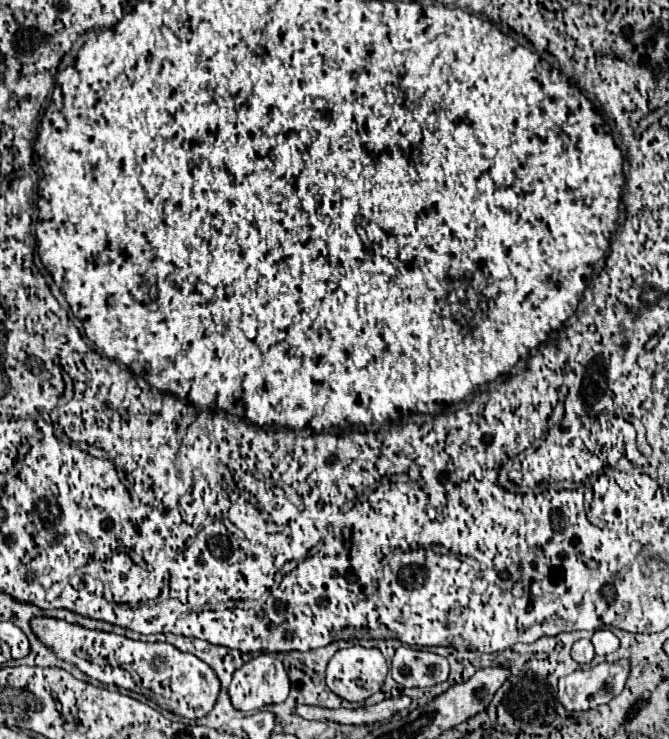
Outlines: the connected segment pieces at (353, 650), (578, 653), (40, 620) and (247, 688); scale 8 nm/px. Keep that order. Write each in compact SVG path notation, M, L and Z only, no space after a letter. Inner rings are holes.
M354 645L334 653L326 669L326 683L330 691L334 691L338 697L346 701L364 701L376 691L380 691L380 687L384 685L386 673L388 673L388 665L384 661L384 655L376 647L366 649L362 645Z
M580 639L572 645L572 659L578 663L590 663L594 659L594 647L590 643L590 639Z
M32 617L30 627L38 641L44 643L58 659L74 663L82 673L100 683L140 693L160 709L168 709L174 715L182 715L186 719L204 717L212 711L218 699L218 675L196 655L178 651L170 643L132 641L124 635L86 629L78 623L68 623L54 617Z
M268 653L250 659L237 669L228 688L233 707L249 713L264 705L286 701L290 681L284 665ZM256 695L256 699L251 699Z

